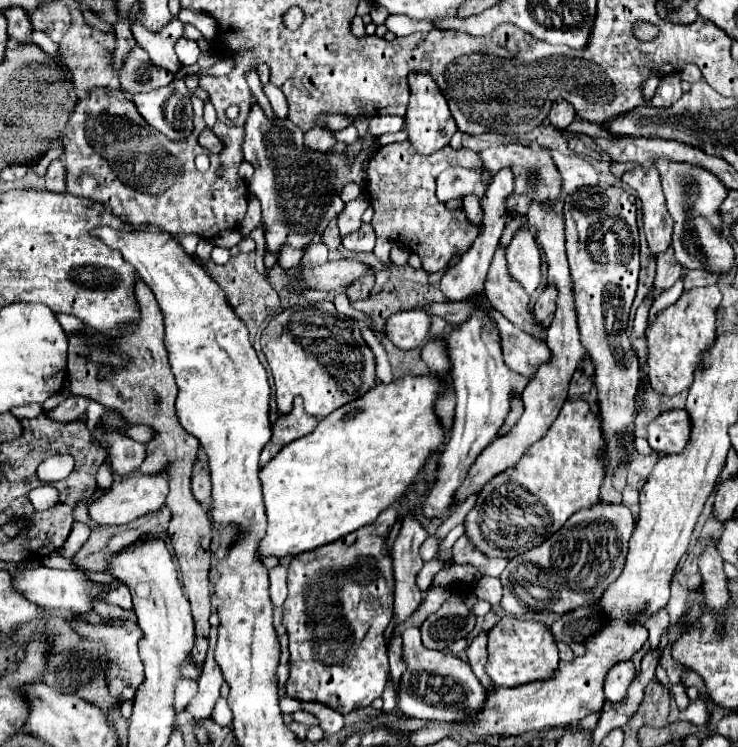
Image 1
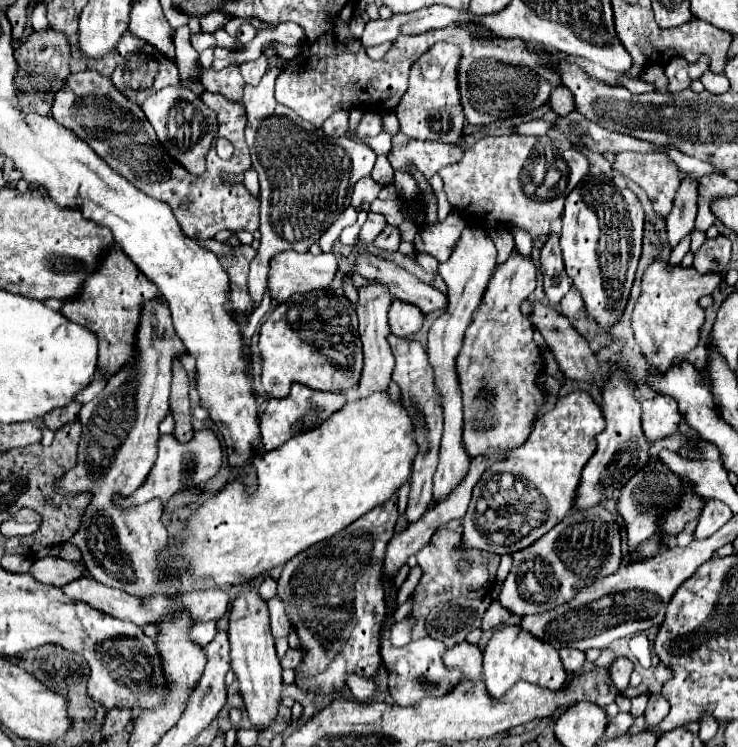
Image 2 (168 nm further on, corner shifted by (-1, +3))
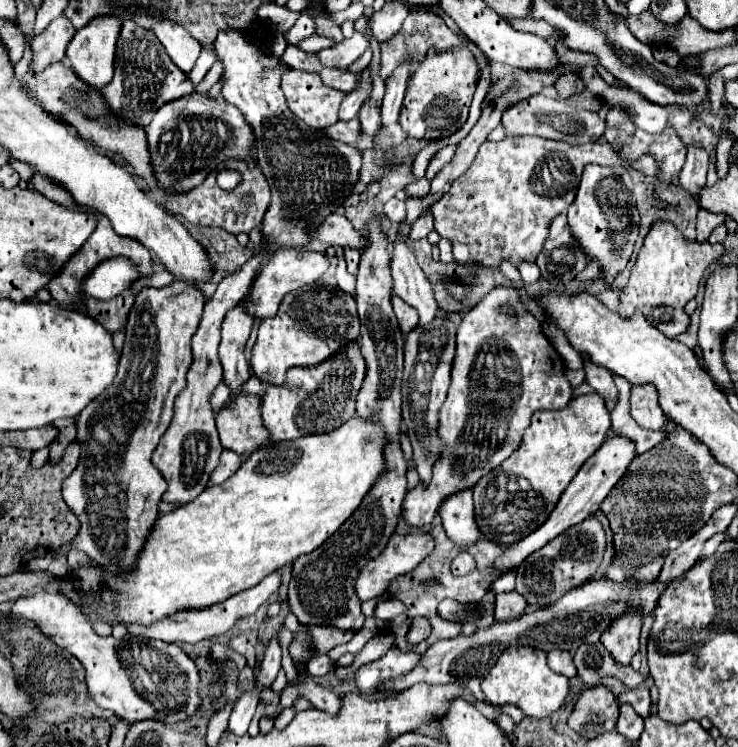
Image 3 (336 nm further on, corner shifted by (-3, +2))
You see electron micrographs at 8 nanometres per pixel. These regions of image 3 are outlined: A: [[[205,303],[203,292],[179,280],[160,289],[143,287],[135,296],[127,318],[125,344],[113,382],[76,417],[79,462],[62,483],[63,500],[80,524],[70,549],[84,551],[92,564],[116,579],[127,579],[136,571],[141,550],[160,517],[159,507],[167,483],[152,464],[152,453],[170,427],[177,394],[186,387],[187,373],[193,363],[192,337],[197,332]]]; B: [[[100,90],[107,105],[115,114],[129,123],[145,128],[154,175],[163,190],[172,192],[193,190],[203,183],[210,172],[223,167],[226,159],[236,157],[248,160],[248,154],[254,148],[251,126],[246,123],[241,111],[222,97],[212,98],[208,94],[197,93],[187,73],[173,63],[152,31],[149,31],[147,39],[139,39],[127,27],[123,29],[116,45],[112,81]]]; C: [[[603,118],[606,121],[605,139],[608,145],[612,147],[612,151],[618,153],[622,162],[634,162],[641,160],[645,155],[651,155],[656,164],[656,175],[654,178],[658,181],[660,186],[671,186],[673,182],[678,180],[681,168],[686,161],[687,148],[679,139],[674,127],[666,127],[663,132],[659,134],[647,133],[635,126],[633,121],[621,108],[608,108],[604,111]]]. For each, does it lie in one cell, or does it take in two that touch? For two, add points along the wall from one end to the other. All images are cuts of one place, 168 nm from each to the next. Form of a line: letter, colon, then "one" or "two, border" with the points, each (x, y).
A: one
B: two, border (194, 90), (162, 103), (153, 112), (149, 122), (143, 127)
C: one

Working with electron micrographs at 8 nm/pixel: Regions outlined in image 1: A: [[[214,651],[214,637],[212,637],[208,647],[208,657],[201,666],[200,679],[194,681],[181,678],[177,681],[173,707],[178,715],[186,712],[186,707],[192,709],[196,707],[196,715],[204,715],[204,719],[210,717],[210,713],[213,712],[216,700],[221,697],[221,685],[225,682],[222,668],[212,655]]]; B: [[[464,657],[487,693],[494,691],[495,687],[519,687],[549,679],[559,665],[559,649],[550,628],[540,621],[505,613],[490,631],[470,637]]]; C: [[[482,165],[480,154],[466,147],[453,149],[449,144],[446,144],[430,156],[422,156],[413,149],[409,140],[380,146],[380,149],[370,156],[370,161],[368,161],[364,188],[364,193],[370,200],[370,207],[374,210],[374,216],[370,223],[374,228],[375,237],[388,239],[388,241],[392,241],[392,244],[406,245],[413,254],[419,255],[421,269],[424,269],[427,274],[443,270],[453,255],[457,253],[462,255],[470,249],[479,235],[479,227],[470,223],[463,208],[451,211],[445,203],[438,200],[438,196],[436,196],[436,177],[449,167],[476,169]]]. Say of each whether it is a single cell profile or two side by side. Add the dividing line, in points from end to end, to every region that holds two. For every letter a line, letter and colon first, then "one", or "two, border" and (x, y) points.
A: two, border (197, 681), (194, 696), (187, 706)
B: two, border (487, 632), (487, 660), (484, 669), (495, 686)
C: one

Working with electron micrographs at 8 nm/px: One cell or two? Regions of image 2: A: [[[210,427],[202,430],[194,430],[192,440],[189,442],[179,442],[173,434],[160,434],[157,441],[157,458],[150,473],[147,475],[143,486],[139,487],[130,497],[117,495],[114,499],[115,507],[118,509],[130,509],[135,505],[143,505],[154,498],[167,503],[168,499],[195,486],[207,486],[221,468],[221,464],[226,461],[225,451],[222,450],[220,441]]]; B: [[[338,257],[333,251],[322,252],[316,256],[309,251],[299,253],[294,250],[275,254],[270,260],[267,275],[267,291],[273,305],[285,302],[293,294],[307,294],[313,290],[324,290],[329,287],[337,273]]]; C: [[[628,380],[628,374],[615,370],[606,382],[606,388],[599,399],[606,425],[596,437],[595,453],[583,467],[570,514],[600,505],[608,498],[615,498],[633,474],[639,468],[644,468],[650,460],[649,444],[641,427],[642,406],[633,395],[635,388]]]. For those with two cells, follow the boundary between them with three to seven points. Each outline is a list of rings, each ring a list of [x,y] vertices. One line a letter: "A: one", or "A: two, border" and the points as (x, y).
A: one
B: one
C: one

